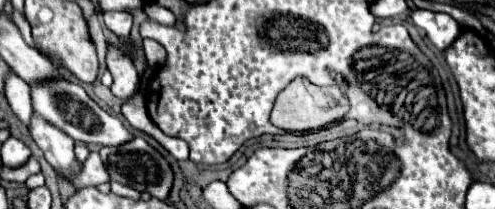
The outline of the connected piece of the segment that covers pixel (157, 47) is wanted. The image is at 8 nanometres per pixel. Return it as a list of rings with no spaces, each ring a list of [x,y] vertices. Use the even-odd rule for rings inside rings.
[[[143,39],[142,43],[147,63],[151,68],[157,68],[165,62],[166,51],[161,44],[151,39]]]

